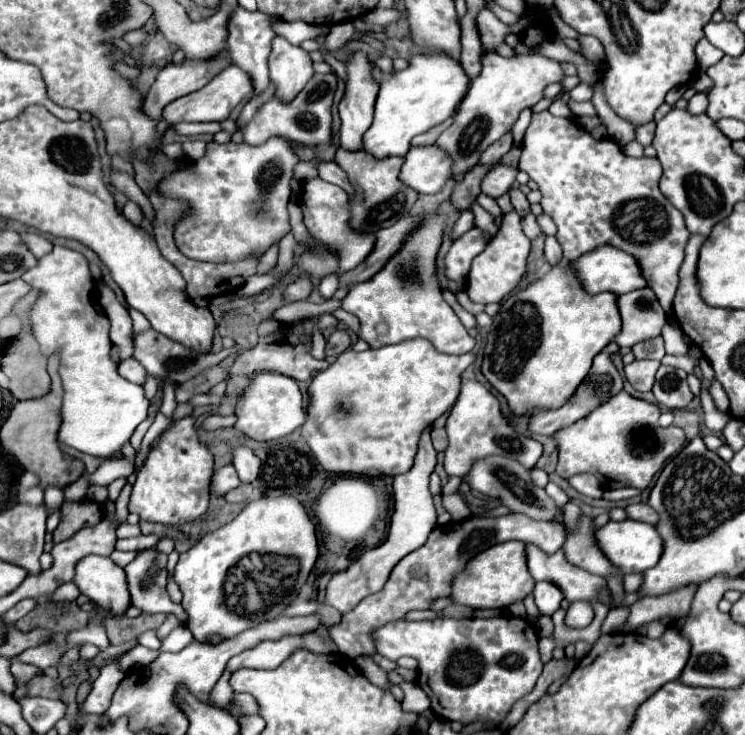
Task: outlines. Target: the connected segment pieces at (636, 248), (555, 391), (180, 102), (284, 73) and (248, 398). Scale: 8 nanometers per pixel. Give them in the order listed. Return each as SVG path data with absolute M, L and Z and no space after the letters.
M542 111L532 115L532 123L526 129L520 169L540 187L540 205L558 227L556 239L562 245L564 259L578 259L602 245L614 245L634 255L648 279L648 287L666 309L670 325L676 325L670 309L690 233L682 213L674 209L658 189L662 175L658 159L628 157L616 141L594 139L572 119Z
M568 261L554 265L542 279L534 281L526 289L510 295L494 317L492 331L486 339L482 373L508 401L512 413L530 415L540 409L556 409L570 399L582 379L588 375L592 359L620 333L620 313L616 295L584 295L576 275L568 271Z
M232 65L232 67L226 67L222 73L218 73L200 91L194 91L190 95L180 97L180 99L172 101L170 105L166 105L164 119L168 123L180 123L180 121L224 121L238 103L242 103L246 99L252 99L252 95L254 95L252 77L246 71L240 71L240 67Z
M276 37L272 41L272 53L268 63L270 79L278 87L276 97L286 101L292 101L292 97L296 97L298 91L314 75L314 63L310 59L310 53L302 47L288 43L284 37Z
M258 373L244 389L244 397L236 403L236 429L256 441L272 441L294 433L304 421L306 411L302 407L302 393L294 379L280 373Z

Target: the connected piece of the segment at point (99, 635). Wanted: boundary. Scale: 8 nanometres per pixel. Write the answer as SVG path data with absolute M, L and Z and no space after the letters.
M90 621L85 628L70 632L63 649L68 651L76 645L87 642L96 645L100 651L104 651L110 645L105 627L101 622Z

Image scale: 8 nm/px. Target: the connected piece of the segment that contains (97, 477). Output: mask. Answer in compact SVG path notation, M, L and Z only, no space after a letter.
M122 457L122 459L106 459L96 469L96 473L92 473L92 475L84 473L84 477L88 479L90 485L110 485L114 479L128 477L132 471L134 471L134 463L132 461L126 461Z

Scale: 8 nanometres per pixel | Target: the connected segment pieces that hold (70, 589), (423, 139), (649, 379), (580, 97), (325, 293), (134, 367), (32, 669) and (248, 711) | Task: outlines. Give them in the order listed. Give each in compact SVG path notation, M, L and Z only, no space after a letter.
M66 583L52 593L52 601L74 601L78 595L80 591L74 587L74 583Z
M448 119L448 121L444 121L444 123L440 123L440 125L436 125L436 127L432 127L428 133L420 133L418 137L414 137L412 139L412 145L434 145L436 143L436 139L440 137L440 133L448 127L452 123L452 119Z
M636 359L624 367L624 373L636 391L646 393L654 385L654 377L656 377L658 367L660 367L660 361L638 361Z
M580 83L576 89L570 91L570 95L572 95L574 101L590 101L592 93L594 93L594 91L592 91L592 87L590 87L588 83Z
M328 275L328 279L322 279L320 285L318 285L324 299L332 299L332 295L338 291L338 287L340 287L338 275Z
M131 357L131 359L121 362L118 366L118 372L125 379L143 386L146 381L147 372L143 366L133 358L134 357Z
M12 661L12 675L16 679L16 683L26 683L28 679L36 677L36 675L42 675L42 671L36 667L36 665L28 665L28 663L22 663L22 661Z
M236 693L234 695L234 711L240 713L240 715L256 715L258 713L258 705L256 705L252 695Z

